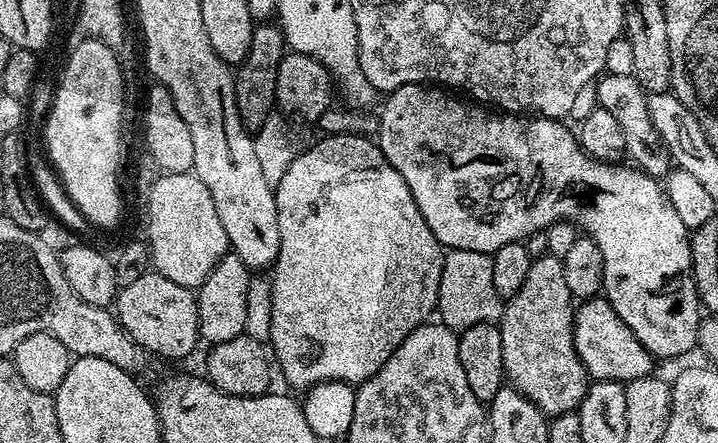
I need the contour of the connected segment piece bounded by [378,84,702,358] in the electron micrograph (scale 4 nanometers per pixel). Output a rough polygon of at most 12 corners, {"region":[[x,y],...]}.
{"region":[[407,84],[382,154],[445,249],[575,222],[653,358],[698,344],[661,181],[556,118]]}

